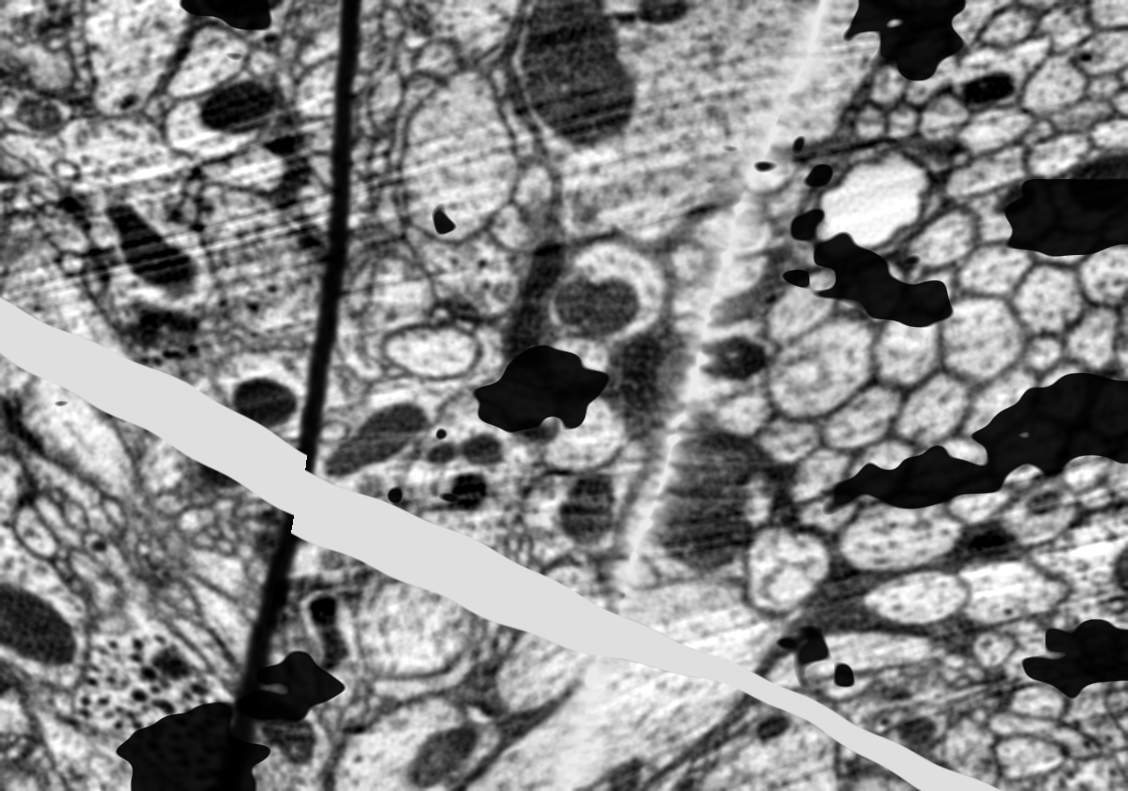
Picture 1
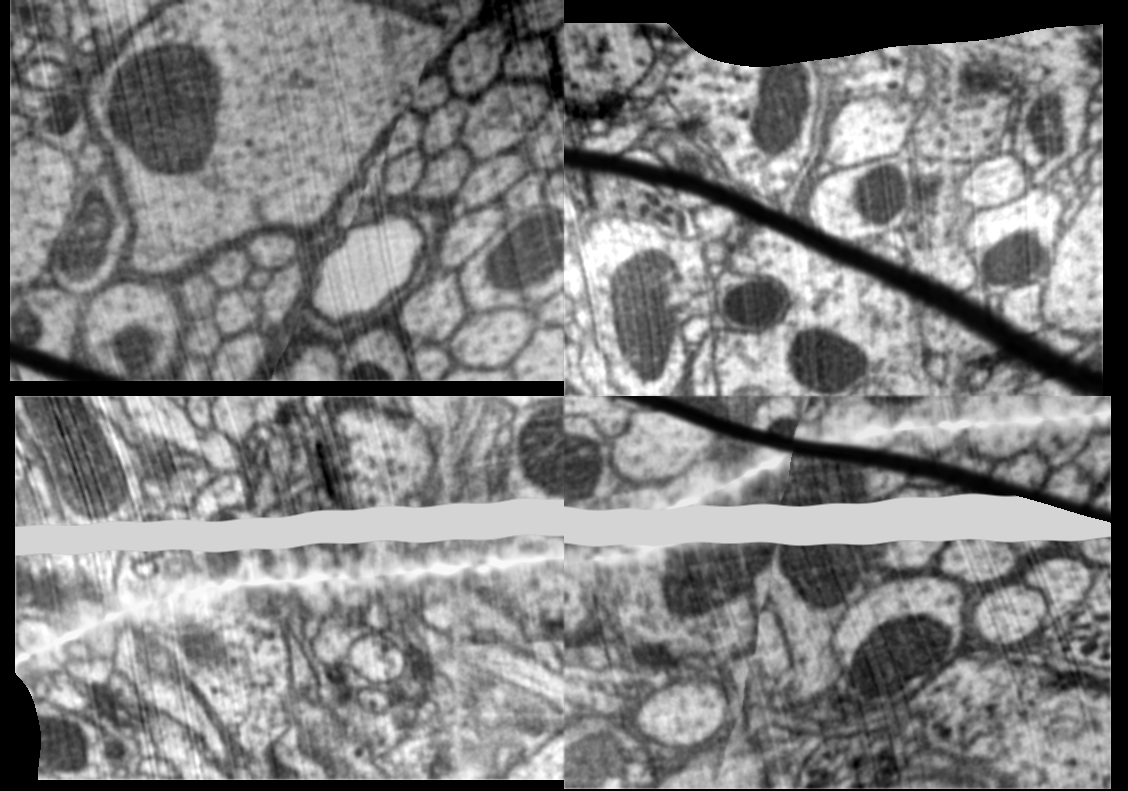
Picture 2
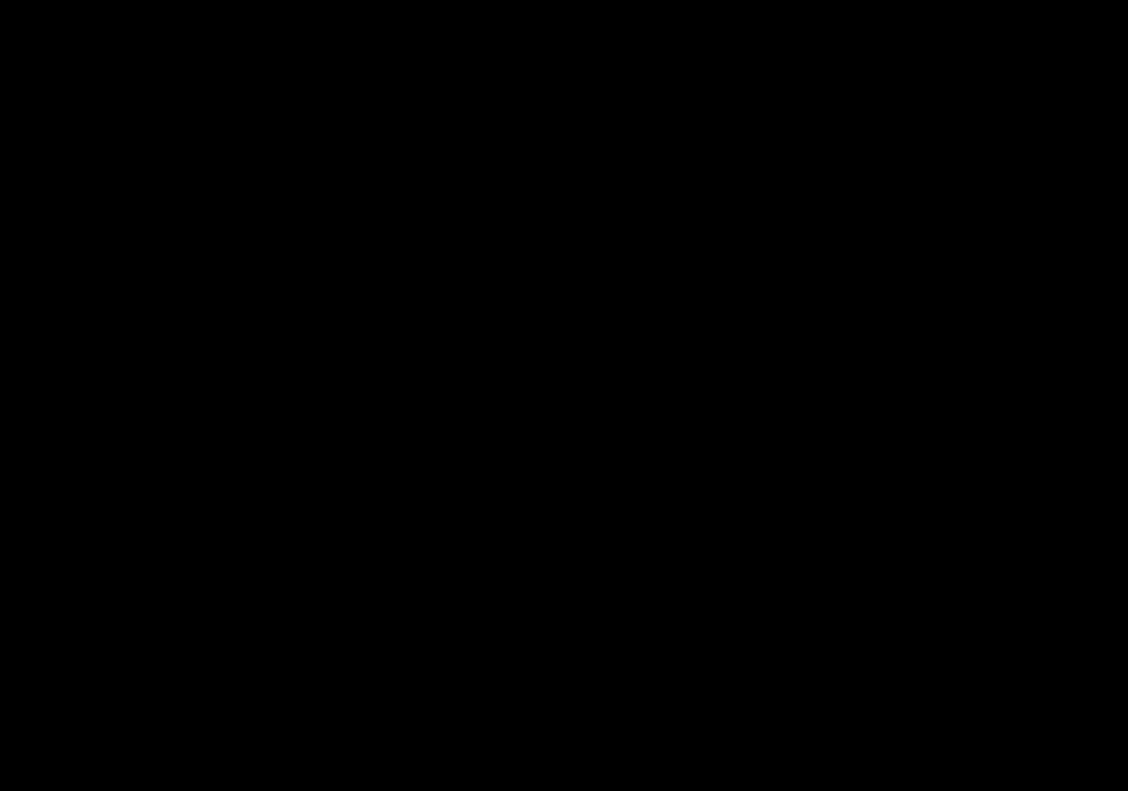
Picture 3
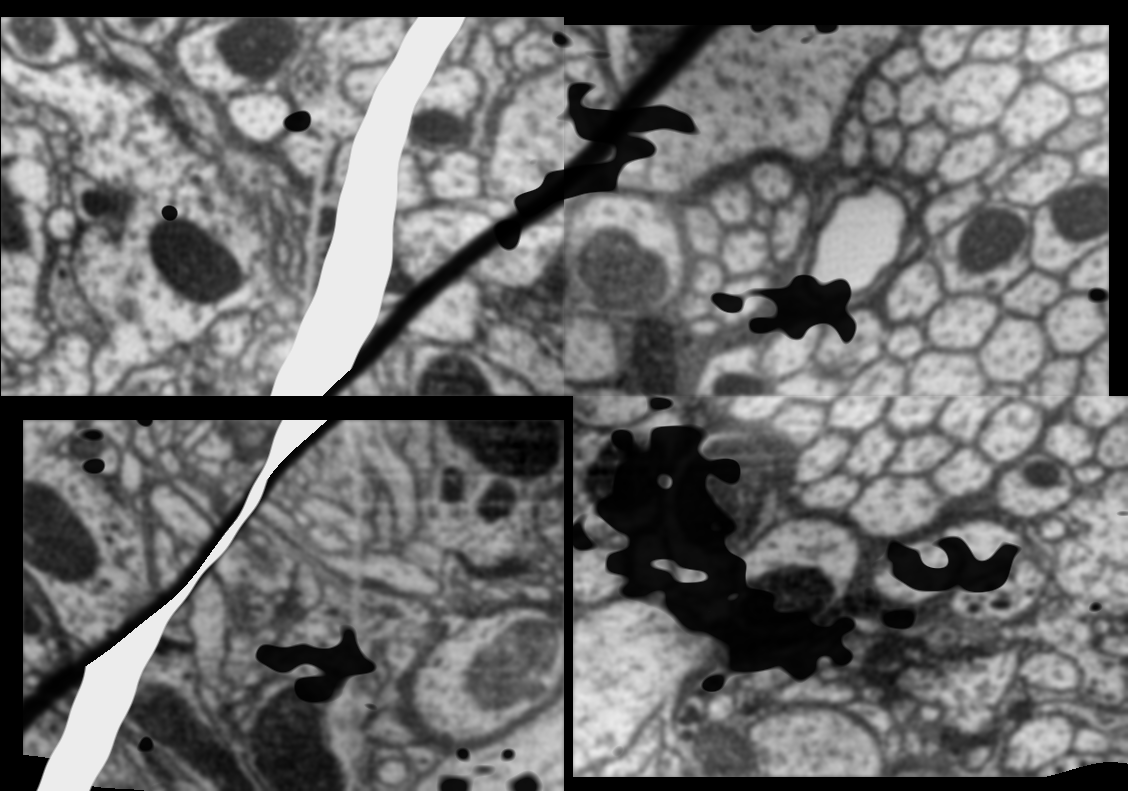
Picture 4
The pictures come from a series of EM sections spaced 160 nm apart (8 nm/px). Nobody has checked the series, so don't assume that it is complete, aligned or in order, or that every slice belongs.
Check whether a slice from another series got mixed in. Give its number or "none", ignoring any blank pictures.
none

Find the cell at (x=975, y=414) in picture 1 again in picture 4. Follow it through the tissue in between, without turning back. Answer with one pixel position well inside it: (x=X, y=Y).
(x=964, y=419)

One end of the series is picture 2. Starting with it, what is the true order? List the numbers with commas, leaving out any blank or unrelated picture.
2, 4, 1

